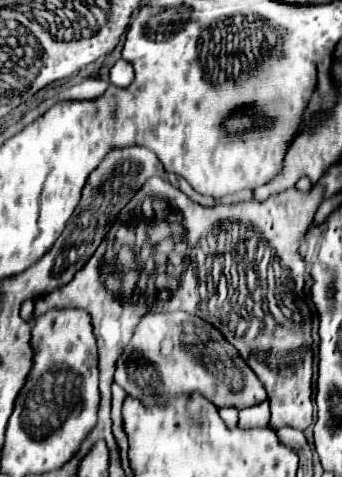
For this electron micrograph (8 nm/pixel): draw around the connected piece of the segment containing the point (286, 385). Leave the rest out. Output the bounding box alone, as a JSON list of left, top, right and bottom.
[246,350,312,430]

